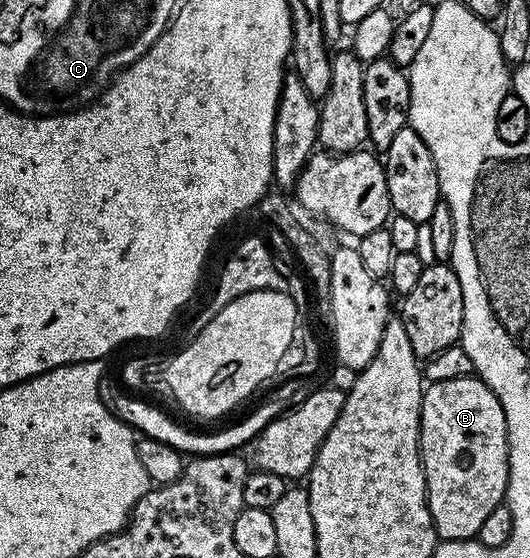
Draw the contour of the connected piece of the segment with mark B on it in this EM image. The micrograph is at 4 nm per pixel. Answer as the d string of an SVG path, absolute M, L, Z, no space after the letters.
M475 375L430 382L423 391L419 454L427 480L427 506L435 524L436 534L444 541L465 541L474 538L481 523L485 523L485 518L493 512L493 507L504 504L507 495L507 420L497 395L493 395L493 391Z

